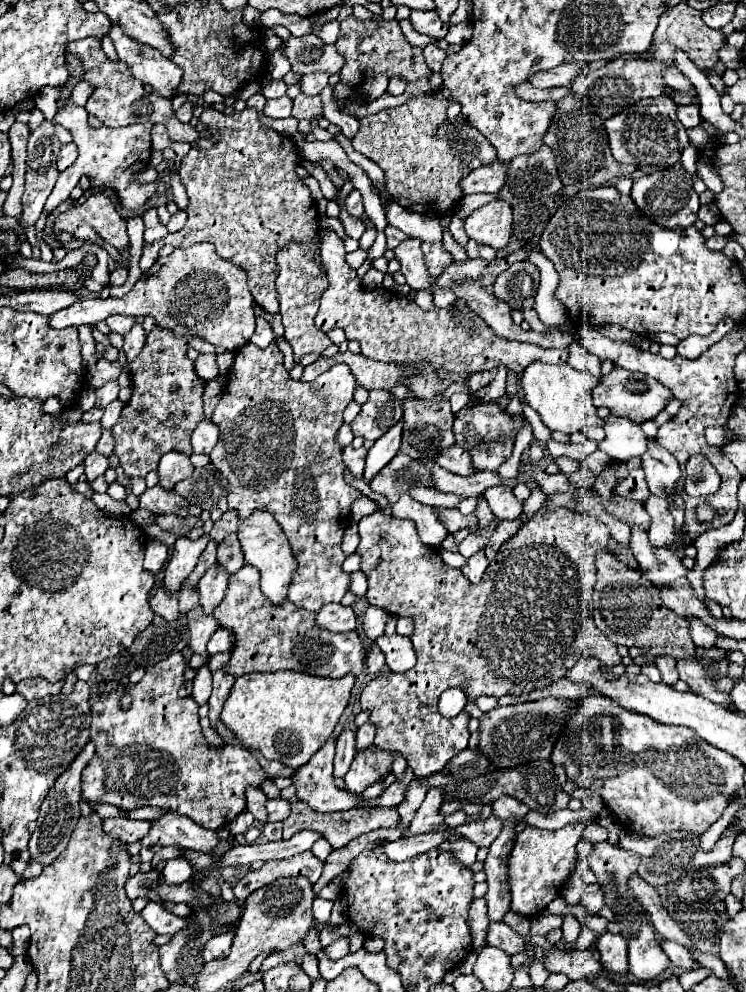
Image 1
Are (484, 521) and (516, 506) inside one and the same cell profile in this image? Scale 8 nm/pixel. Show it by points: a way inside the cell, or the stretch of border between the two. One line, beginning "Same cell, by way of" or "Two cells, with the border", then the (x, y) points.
Two cells, with the border (482, 496), (484, 498), (484, 501), (486, 502), (486, 505), (488, 505), (488, 507), (492, 510), (492, 513), (496, 516), (496, 519)

